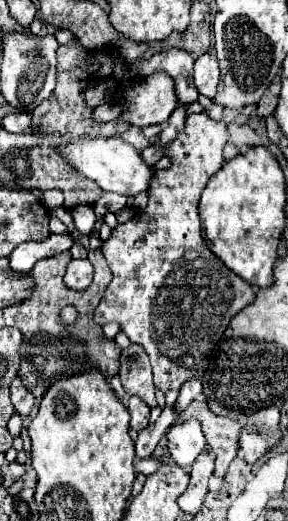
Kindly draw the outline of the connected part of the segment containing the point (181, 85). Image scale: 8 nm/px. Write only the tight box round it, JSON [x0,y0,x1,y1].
[140,49,198,105]

